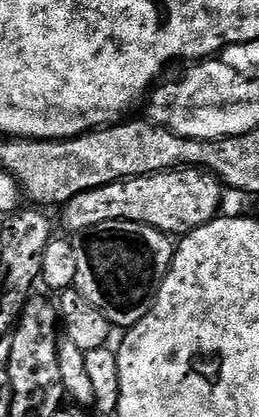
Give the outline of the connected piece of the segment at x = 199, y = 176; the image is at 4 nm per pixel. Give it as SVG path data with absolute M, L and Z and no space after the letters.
M183 167L161 174L127 178L90 192L82 192L64 203L64 226L69 235L83 234L107 222L133 222L169 236L183 236L219 215L223 185L215 174L199 167Z

